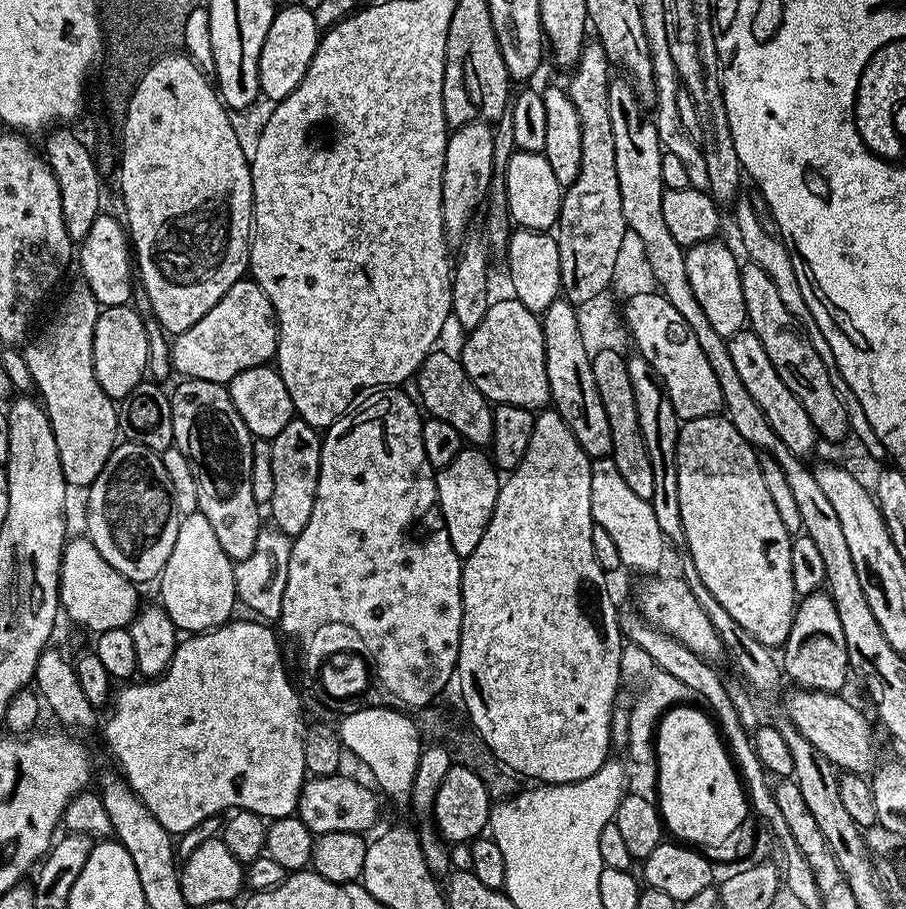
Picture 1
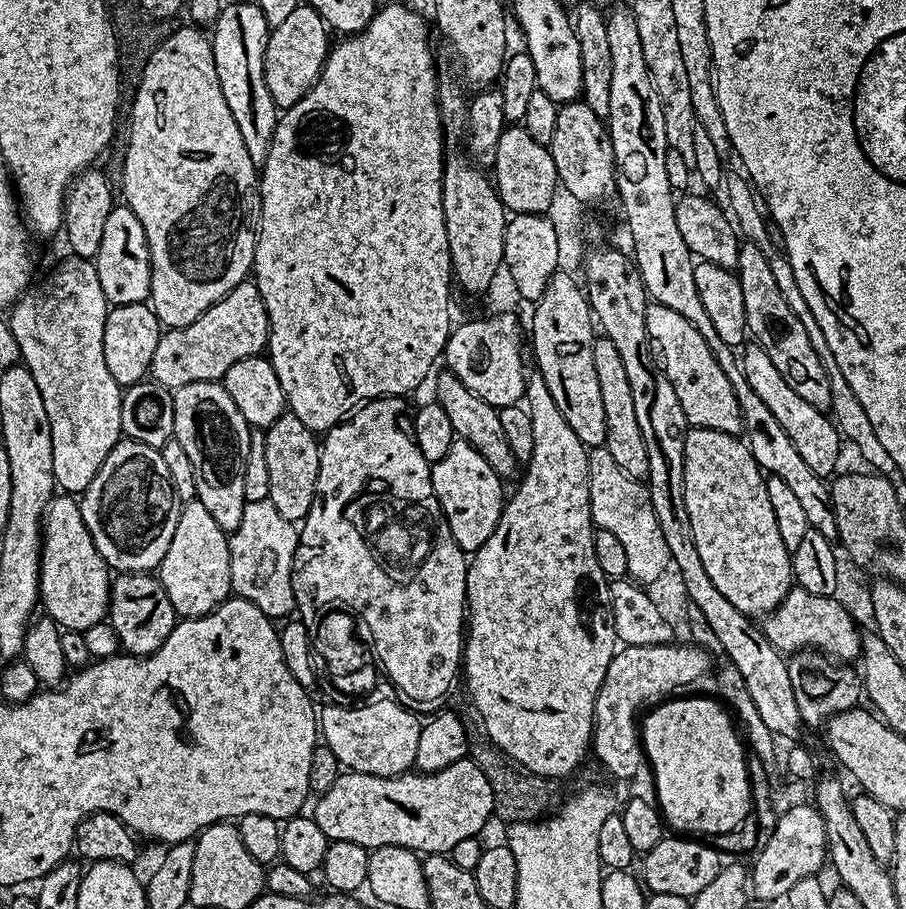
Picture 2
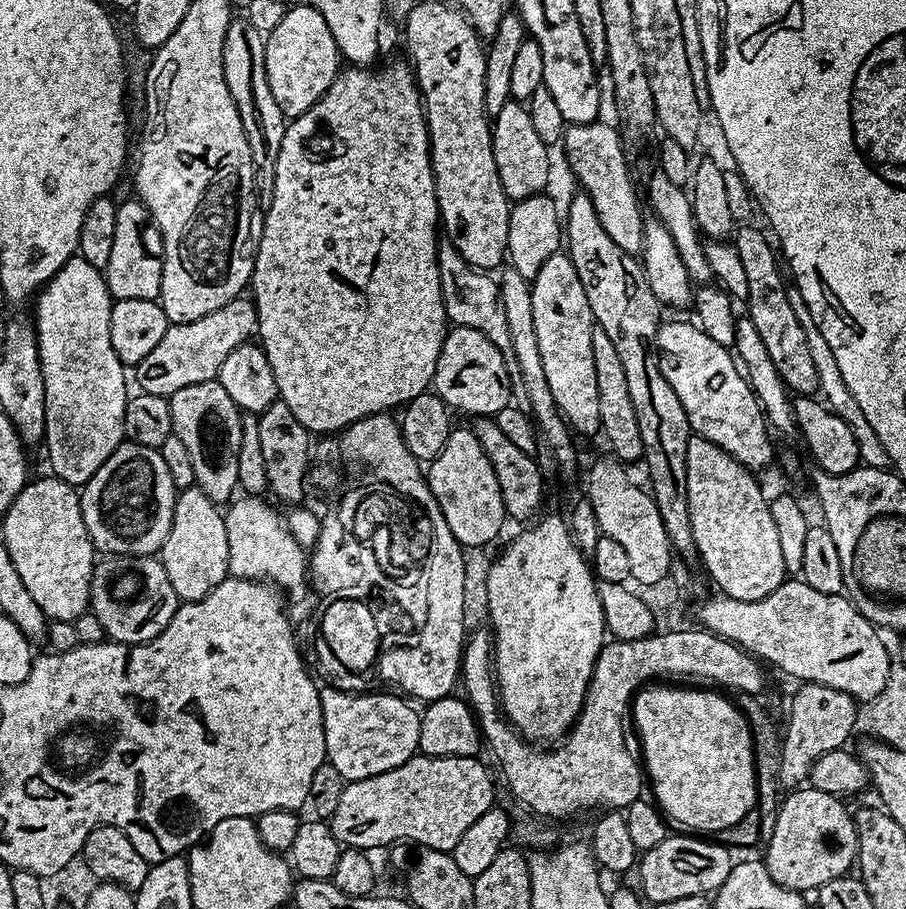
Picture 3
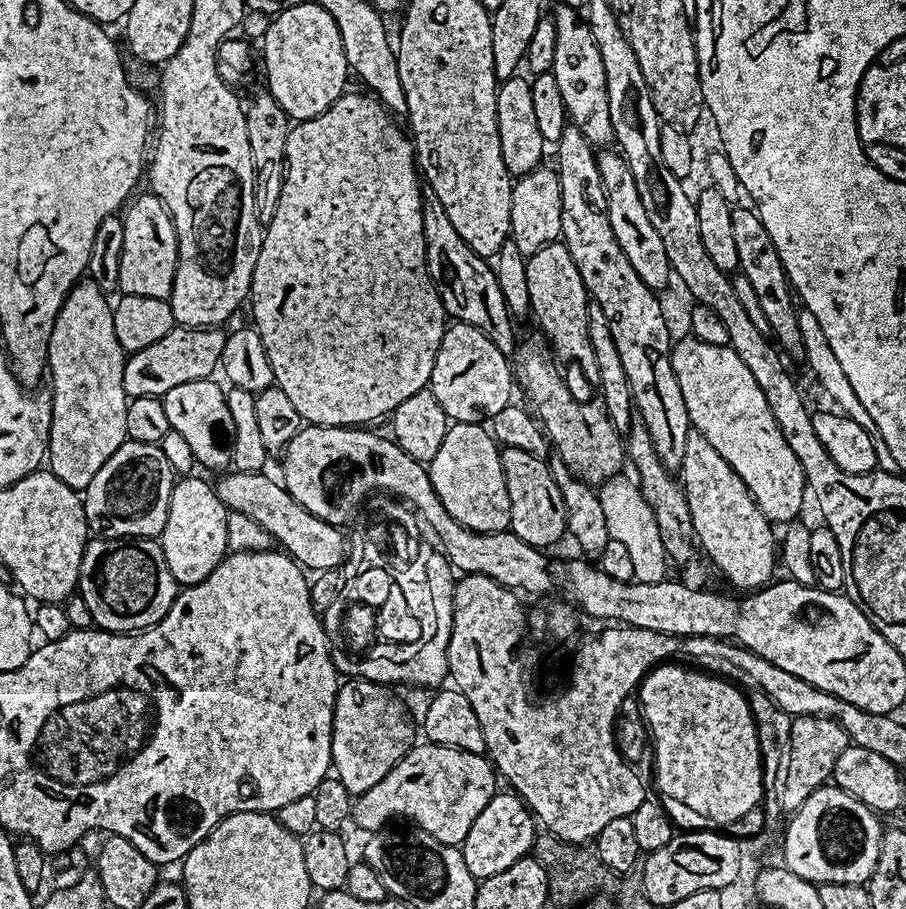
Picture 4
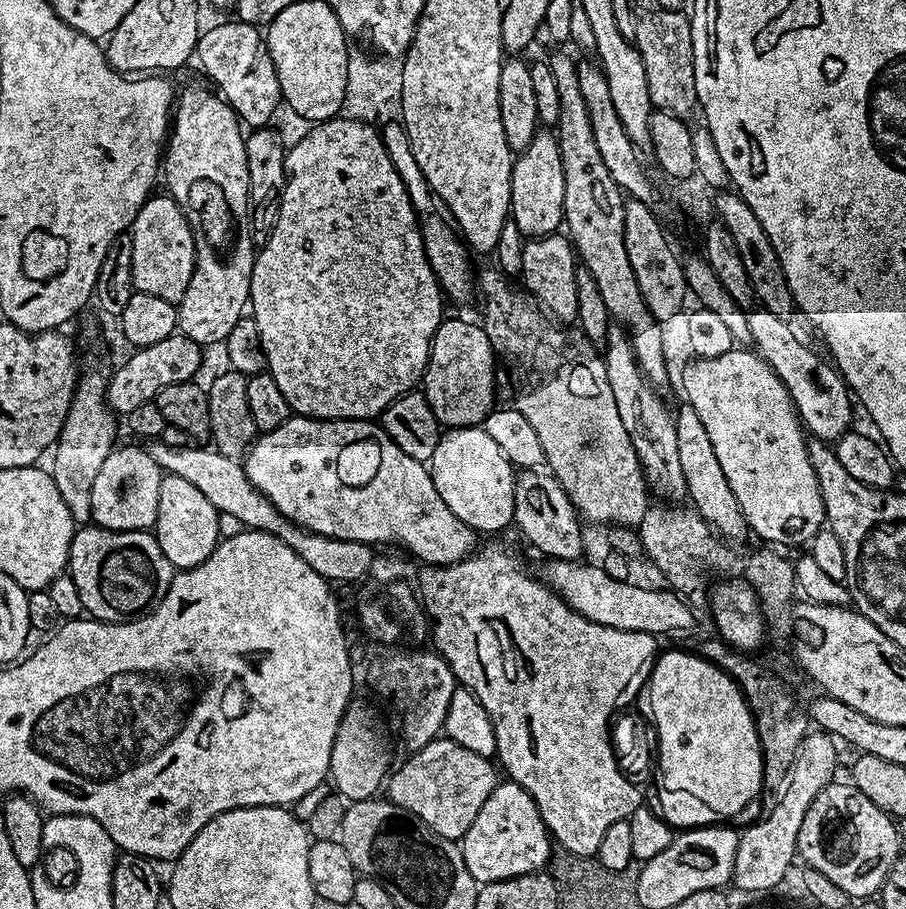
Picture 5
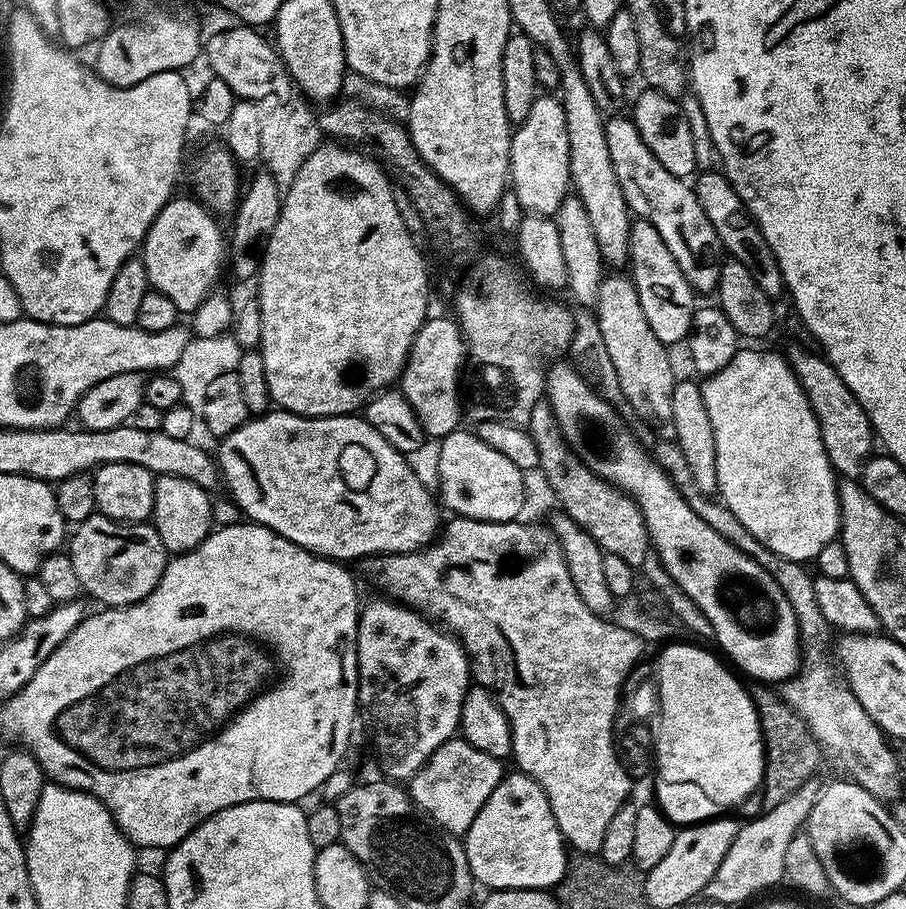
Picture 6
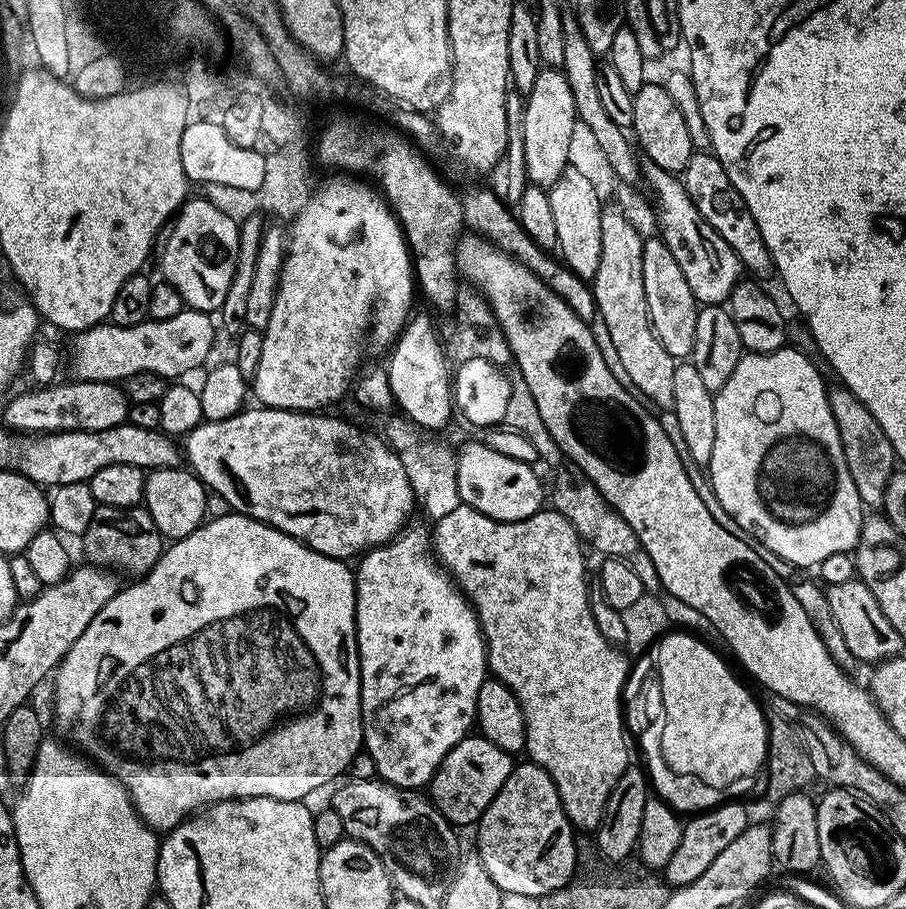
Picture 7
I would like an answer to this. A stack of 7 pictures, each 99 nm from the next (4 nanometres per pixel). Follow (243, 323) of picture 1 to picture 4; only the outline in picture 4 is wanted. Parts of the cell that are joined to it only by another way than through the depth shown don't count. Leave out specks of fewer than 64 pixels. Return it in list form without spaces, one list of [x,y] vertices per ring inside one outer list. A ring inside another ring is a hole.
[[[173,326],[158,342],[146,346],[146,350],[131,353],[125,359],[122,382],[128,397],[158,396],[164,397],[174,386],[182,386],[182,382],[207,380],[212,371],[220,368],[220,355],[224,349],[225,333],[215,328],[185,328]]]

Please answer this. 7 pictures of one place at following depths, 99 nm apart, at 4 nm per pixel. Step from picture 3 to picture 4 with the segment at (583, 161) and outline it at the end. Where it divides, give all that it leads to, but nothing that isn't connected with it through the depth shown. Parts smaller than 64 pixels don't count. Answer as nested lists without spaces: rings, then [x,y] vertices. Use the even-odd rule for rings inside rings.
[[[604,150],[596,157],[598,174],[602,178],[602,186],[606,190],[606,206],[610,214],[610,230],[614,230],[614,238],[618,238],[618,246],[622,246],[622,254],[630,258],[630,266],[638,270],[638,278],[646,282],[653,290],[661,290],[673,279],[674,273],[666,258],[666,246],[662,246],[662,237],[654,230],[650,218],[646,218],[646,209],[642,207],[642,197],[638,194],[638,182],[634,182],[634,174],[630,174],[630,166],[626,166],[624,157],[616,150]]]

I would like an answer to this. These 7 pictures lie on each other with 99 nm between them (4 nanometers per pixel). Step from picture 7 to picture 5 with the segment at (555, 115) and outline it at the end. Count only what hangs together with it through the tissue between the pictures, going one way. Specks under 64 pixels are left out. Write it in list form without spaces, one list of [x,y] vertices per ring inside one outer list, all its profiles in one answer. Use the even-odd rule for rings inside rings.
[[[537,131],[533,141],[515,157],[512,165],[512,211],[510,219],[525,238],[550,236],[564,224],[566,178],[562,174],[562,154],[555,135]]]

